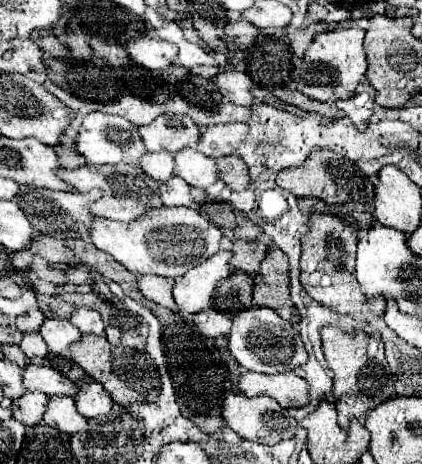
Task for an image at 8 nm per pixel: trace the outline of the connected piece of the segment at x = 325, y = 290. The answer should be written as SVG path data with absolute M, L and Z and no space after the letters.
M310 214L308 232L302 234L302 256L300 256L300 284L304 290L318 300L320 304L328 306L330 310L340 312L342 316L352 316L358 324L370 322L376 316L384 314L384 298L374 296L366 298L362 294L358 280L354 278L354 260L356 260L356 244L358 244L358 226L346 224L336 214Z

